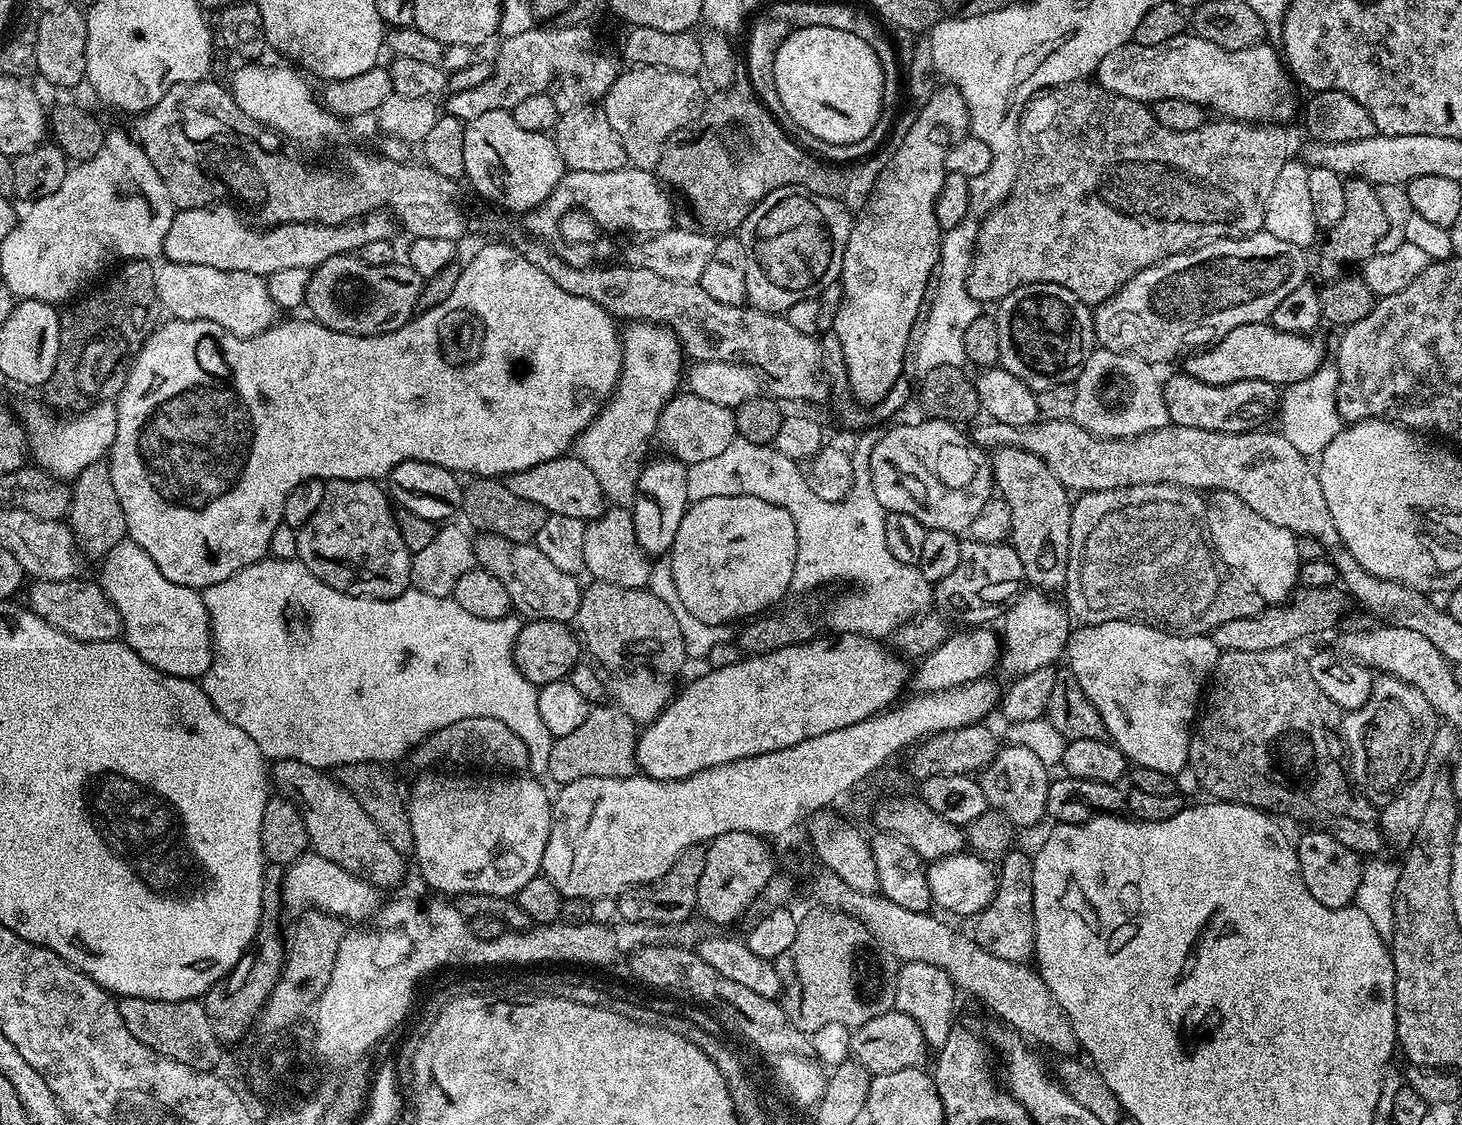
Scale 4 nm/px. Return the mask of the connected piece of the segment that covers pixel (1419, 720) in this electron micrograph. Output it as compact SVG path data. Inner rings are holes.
M1377 675L1372 681L1370 698L1355 712L1349 712L1342 720L1342 740L1346 745L1346 760L1350 766L1350 780L1360 793L1371 804L1383 806L1391 802L1418 773L1424 769L1428 761L1428 751L1438 727L1436 712L1426 702L1425 696L1419 690L1414 690L1406 682L1396 676Z

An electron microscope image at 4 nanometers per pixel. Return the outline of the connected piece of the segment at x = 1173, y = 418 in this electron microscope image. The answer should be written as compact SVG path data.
M1187 374L1163 381L1166 410L1171 423L1178 426L1198 426L1198 430L1215 432L1255 432L1268 419L1275 417L1281 401L1277 385L1261 380L1243 380L1214 386L1198 382Z

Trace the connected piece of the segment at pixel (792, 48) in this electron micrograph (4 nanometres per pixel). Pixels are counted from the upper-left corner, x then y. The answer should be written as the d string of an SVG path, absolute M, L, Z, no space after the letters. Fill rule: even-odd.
M821 23L797 31L794 36L788 38L784 48L779 50L777 83L780 86L782 106L786 108L790 118L800 120L804 128L816 132L814 138L829 136L832 140L837 140L841 146L862 142L862 138L866 138L866 134L874 130L880 111L884 109L884 75L878 62L878 54L874 54L874 50L870 50L868 43L858 38L858 34L834 30Z

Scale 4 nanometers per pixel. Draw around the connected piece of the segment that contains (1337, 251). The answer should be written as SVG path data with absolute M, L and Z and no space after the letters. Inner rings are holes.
M1348 178L1344 181L1346 190L1346 214L1338 218L1335 226L1327 229L1328 236L1319 245L1320 248L1320 272L1325 281L1339 280L1341 276L1359 269L1372 256L1376 255L1378 242L1386 234L1388 223L1386 222L1386 210L1382 210L1382 202L1378 202L1376 193L1377 185L1369 180Z

